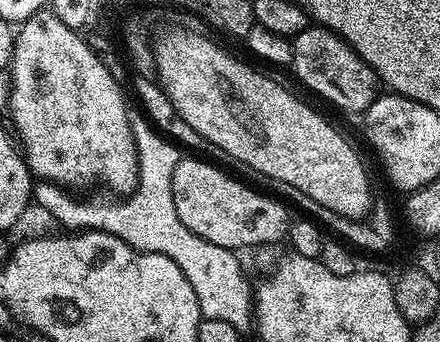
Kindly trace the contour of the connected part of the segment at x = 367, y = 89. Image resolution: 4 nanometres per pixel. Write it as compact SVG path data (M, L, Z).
M309 26L309 28L297 34L297 36L291 37L291 42L292 62L290 68L291 71L296 71L294 76L297 81L300 79L310 91L317 92L322 99L329 100L334 107L345 108L348 112L363 114L372 105L372 101L378 95L377 89L375 90L377 81L374 79L372 67L346 41L340 39L333 32L329 32L326 28Z

